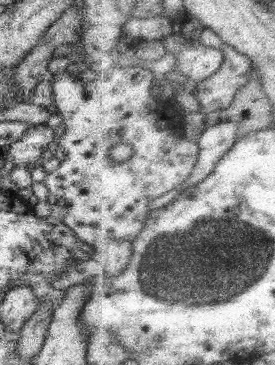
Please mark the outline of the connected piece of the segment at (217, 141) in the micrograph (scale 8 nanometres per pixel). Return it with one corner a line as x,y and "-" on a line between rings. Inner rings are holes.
222,121
203,131
201,158
190,181
182,185
184,190
198,186
217,170
218,163
236,146
241,139
242,123
240,121

